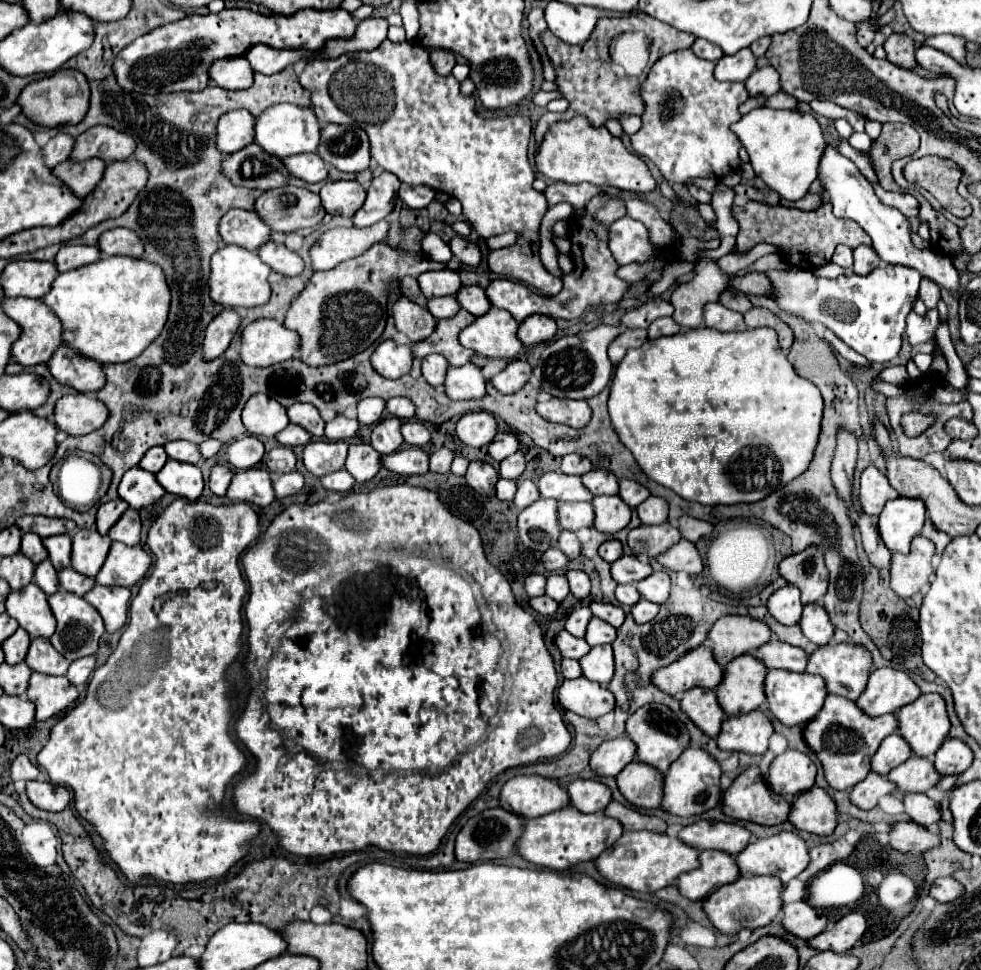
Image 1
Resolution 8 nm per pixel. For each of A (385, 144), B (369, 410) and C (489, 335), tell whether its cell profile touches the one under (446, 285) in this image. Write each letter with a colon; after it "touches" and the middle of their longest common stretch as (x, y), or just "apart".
A: apart
B: apart
C: apart

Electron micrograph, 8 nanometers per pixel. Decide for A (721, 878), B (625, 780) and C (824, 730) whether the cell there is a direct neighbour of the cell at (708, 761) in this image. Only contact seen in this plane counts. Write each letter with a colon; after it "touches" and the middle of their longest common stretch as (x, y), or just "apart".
A: apart
B: touches (662, 791)
C: apart

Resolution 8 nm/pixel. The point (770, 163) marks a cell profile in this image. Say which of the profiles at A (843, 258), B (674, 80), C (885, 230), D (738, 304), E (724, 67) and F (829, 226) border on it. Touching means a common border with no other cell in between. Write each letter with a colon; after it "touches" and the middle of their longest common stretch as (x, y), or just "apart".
A: apart
B: touches (734, 132)
C: touches (819, 161)
D: apart
E: apart
F: touches (810, 185)

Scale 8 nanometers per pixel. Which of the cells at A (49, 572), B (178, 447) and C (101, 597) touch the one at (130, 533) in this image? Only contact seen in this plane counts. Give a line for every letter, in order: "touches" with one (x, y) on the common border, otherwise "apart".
A: apart
B: apart
C: apart

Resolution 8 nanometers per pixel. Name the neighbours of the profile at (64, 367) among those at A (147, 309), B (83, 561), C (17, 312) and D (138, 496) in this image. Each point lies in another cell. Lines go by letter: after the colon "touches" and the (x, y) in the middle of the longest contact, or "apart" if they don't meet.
A: touches (81, 354)
B: apart
C: touches (54, 352)
D: apart

